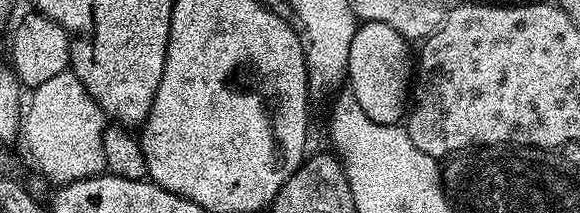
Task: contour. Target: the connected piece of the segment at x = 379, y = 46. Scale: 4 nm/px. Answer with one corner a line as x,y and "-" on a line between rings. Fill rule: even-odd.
362,22
350,39
347,83
357,103
371,121
398,124
405,115
413,77
413,55
408,40
381,22

